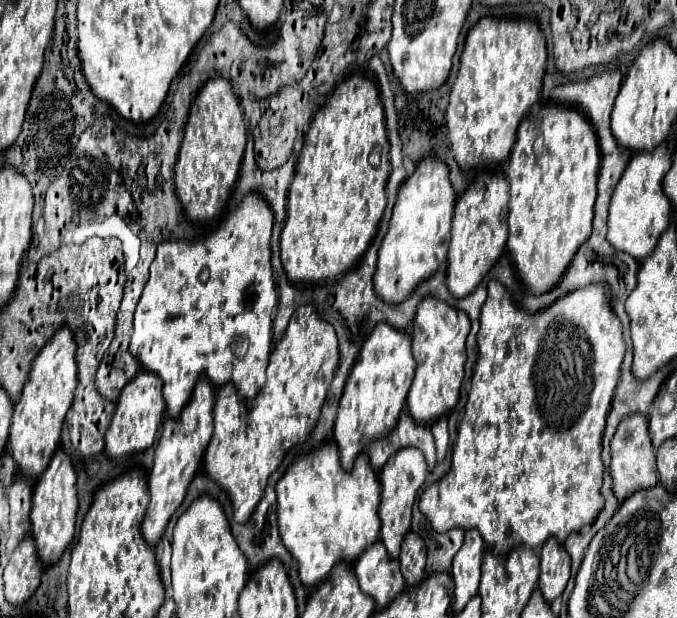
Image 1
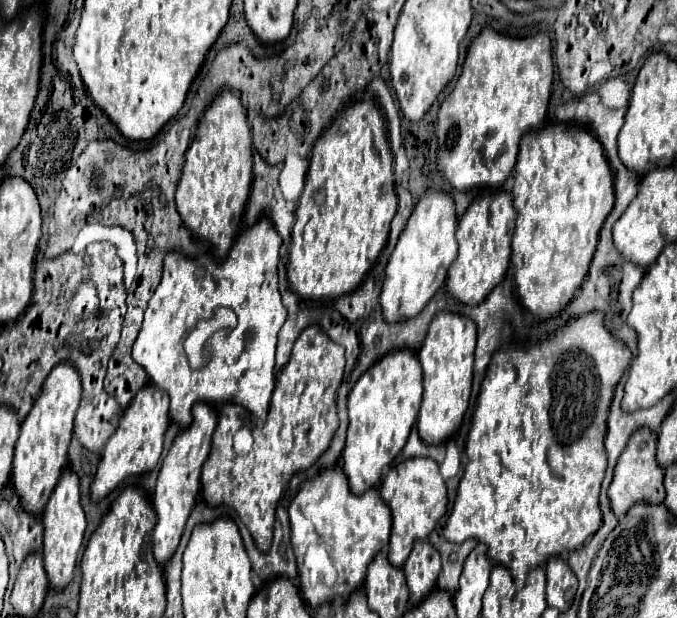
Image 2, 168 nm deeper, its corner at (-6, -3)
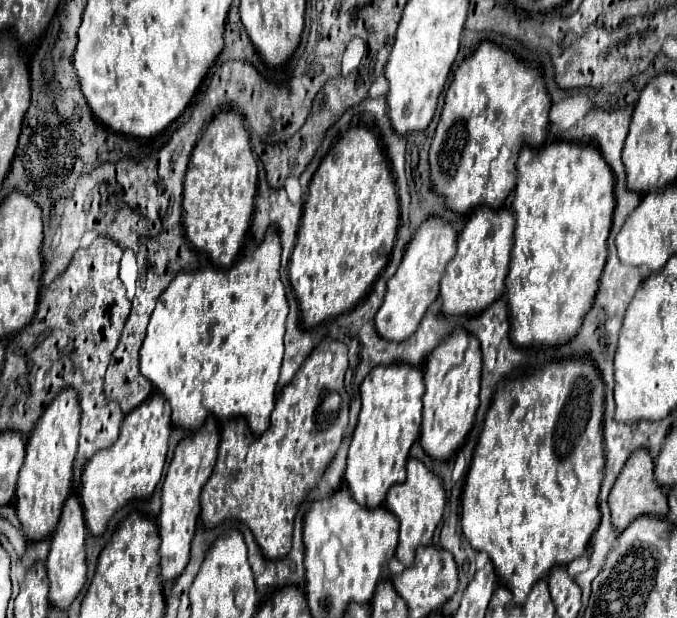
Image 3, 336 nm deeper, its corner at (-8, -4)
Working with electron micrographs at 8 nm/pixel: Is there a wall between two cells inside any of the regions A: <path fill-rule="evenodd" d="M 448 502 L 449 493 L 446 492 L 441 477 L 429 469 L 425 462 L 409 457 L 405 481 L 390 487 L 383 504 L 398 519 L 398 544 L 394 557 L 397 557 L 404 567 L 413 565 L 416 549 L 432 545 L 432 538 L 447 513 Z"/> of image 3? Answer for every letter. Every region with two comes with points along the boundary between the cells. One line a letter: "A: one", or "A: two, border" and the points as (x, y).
A: one

